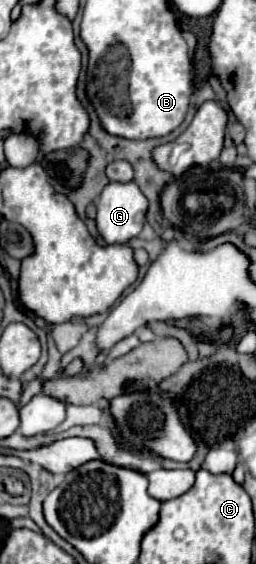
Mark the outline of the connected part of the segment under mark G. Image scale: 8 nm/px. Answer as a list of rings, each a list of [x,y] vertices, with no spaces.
[[[134,181],[108,183],[98,199],[96,227],[108,245],[138,237],[146,221],[148,199]]]

